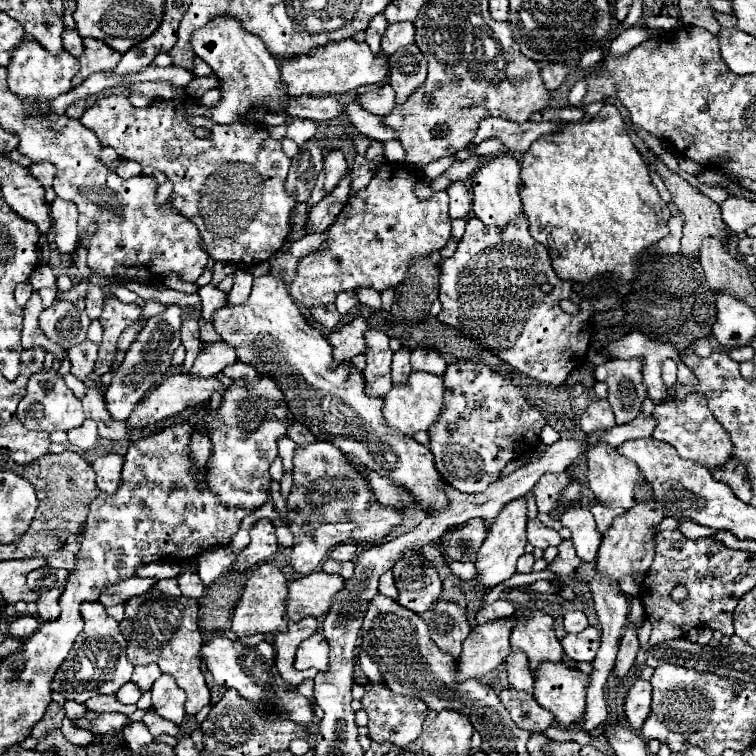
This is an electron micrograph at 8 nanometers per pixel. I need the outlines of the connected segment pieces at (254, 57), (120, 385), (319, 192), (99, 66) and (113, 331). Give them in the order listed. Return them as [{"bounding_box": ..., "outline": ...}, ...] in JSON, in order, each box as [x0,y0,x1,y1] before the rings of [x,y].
[{"bounding_box":[186,16,286,124],"outline":[[[218,16],[204,28],[192,32],[192,50],[220,76],[222,100],[214,107],[198,102],[188,103],[186,109],[190,114],[210,118],[216,124],[232,124],[256,104],[266,104],[272,108],[272,112],[282,112],[278,106],[286,98],[286,88],[280,82],[280,68],[276,58],[264,48],[264,42],[256,38],[256,34],[246,32],[234,16]]]},{"bounding_box":[104,304,182,420],"outline":[[[176,304],[166,306],[162,314],[148,318],[138,338],[130,344],[124,362],[116,368],[114,378],[104,394],[108,412],[114,420],[126,420],[132,408],[136,408],[136,404],[140,402],[140,398],[144,398],[146,392],[150,392],[156,384],[160,384],[160,380],[168,376],[172,366],[172,354],[180,346],[180,314],[182,310]]]},{"bounding_box":[306,172,326,208],"outline":[[[320,172],[320,176],[316,178],[316,184],[314,184],[314,188],[312,188],[312,194],[310,194],[306,206],[312,208],[312,204],[316,204],[324,194],[326,194],[326,190],[324,190],[324,172]]]},{"bounding_box":[72,38,122,86],"outline":[[[86,38],[84,40],[84,54],[80,56],[80,72],[72,78],[72,84],[78,86],[82,80],[86,80],[94,72],[102,70],[114,70],[120,62],[122,54],[108,48],[102,40]]]},{"bounding_box":[94,296,142,376],"outline":[[[114,296],[104,300],[104,308],[102,308],[104,340],[100,344],[98,360],[96,360],[96,368],[94,368],[94,372],[98,376],[102,376],[110,370],[114,352],[116,352],[116,342],[118,342],[120,334],[124,332],[126,326],[136,322],[140,318],[140,314],[142,314],[142,308],[138,304],[124,304]]]}]

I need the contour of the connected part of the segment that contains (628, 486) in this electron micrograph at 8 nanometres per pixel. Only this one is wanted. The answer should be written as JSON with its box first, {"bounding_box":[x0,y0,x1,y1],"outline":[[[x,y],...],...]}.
{"bounding_box":[586,442,642,510],"outline":[[[606,442],[588,444],[588,448],[586,448],[586,466],[588,466],[588,486],[590,486],[590,490],[594,492],[594,496],[600,504],[616,506],[616,508],[622,508],[622,510],[628,510],[636,504],[634,488],[642,482],[642,474],[636,468],[636,464],[632,464],[632,460],[624,458],[618,452],[618,448],[608,446]]]}

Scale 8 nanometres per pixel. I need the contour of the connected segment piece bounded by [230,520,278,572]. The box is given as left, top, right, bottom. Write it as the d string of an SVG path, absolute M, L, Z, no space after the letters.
M258 520L250 530L250 544L244 548L244 552L238 554L238 558L232 562L231 571L242 572L252 568L254 564L260 564L268 560L278 550L276 530L270 520Z

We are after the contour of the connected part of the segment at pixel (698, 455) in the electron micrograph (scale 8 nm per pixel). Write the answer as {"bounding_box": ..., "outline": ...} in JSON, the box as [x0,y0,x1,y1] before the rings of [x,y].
{"bounding_box":[652,394,732,468],"outline":[[[690,394],[688,398],[676,402],[676,404],[662,402],[654,408],[654,416],[658,420],[658,426],[652,434],[652,438],[674,446],[680,458],[694,460],[706,468],[716,468],[730,458],[732,442],[728,440],[728,432],[720,424],[716,424],[704,396]]]}

